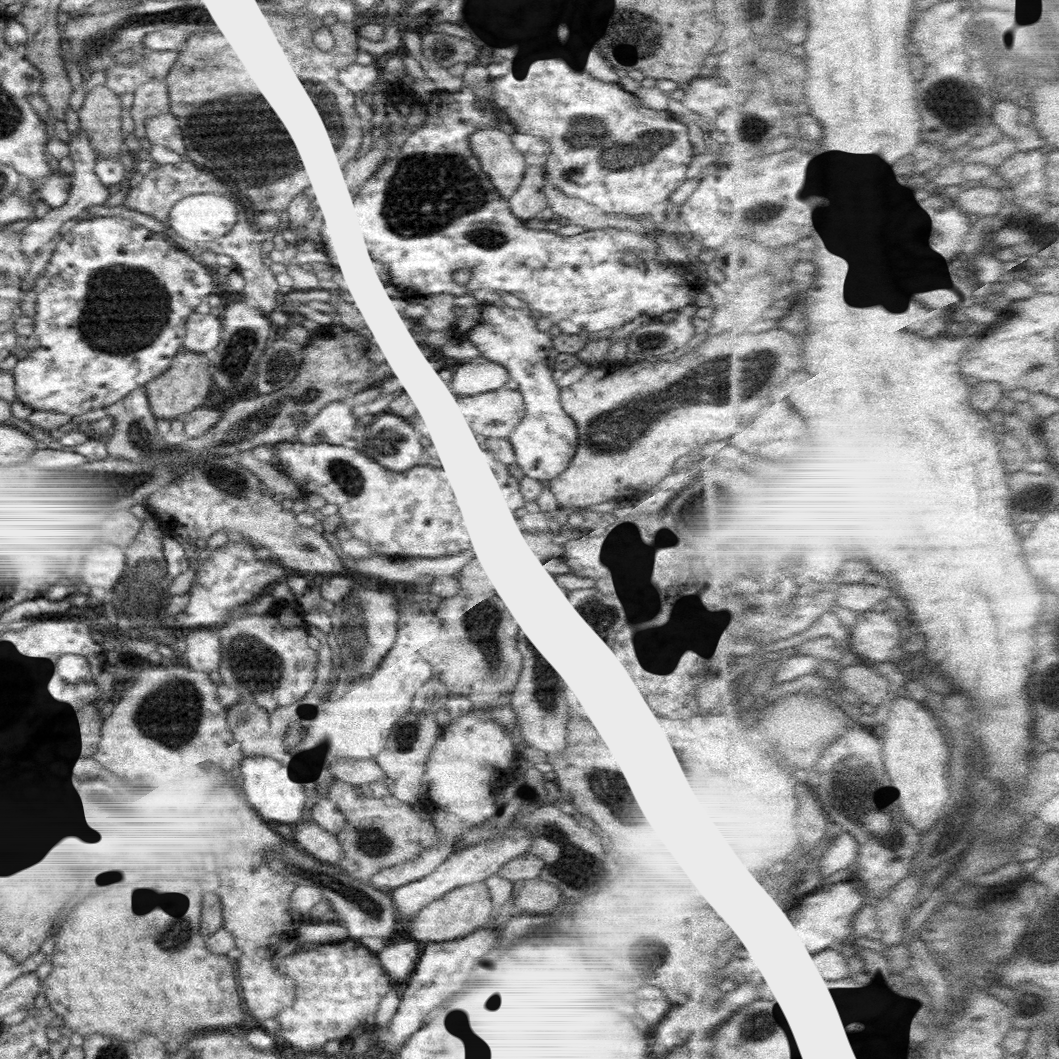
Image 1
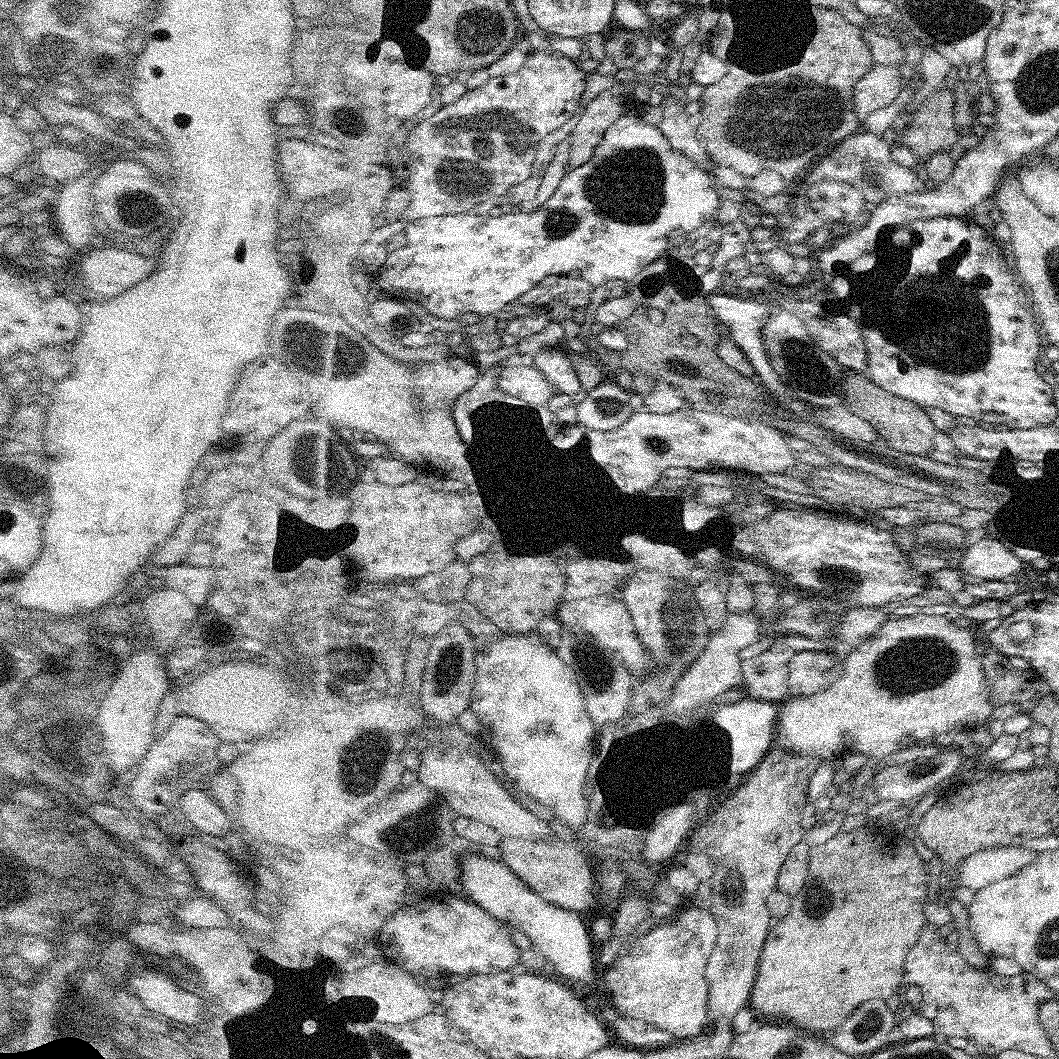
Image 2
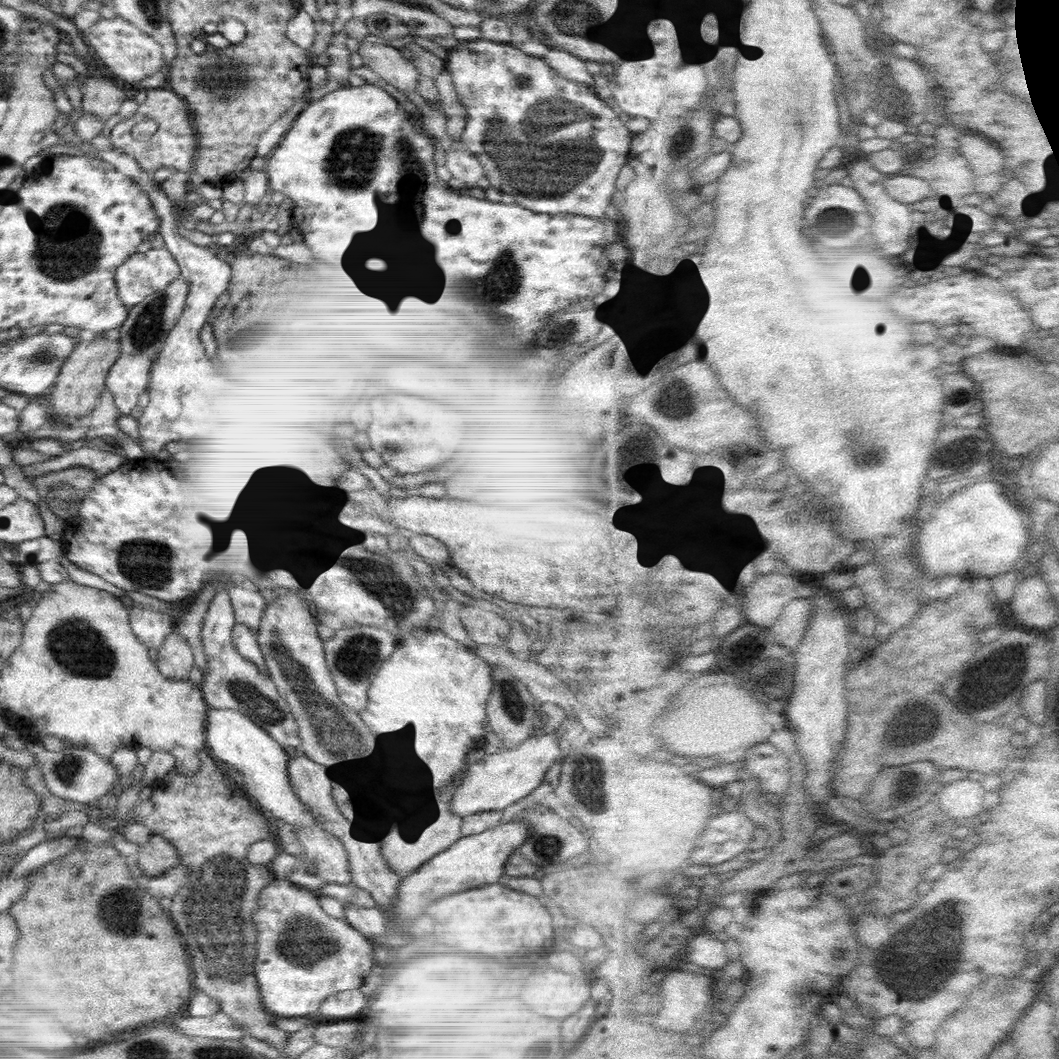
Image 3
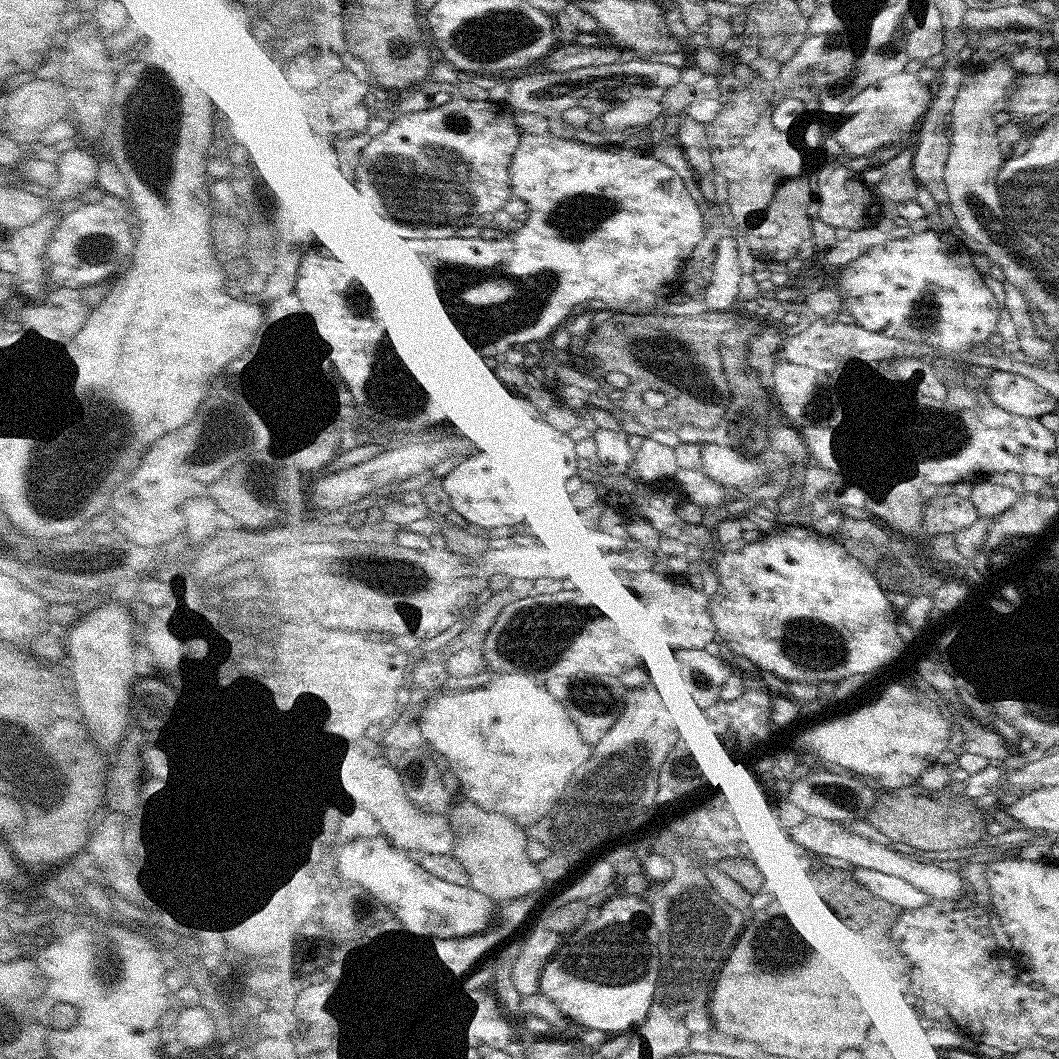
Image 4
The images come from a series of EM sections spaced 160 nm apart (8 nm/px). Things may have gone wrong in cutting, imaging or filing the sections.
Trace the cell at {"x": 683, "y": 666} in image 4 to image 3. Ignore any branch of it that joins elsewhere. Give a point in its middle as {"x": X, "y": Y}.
{"x": 246, "y": 606}

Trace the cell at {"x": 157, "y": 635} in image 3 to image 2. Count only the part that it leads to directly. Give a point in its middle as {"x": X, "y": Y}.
{"x": 864, "y": 622}

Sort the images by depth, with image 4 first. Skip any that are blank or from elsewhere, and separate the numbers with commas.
4, 3, 2, 1

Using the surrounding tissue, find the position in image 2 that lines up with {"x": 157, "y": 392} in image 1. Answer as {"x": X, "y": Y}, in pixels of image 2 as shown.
{"x": 911, "y": 406}

